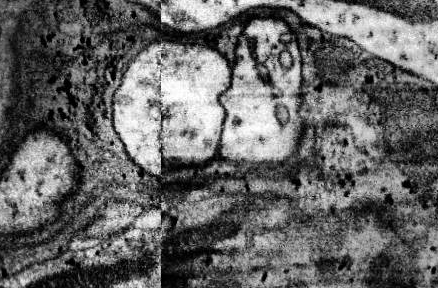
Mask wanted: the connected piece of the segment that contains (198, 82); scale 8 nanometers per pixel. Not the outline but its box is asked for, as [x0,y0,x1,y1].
[114,39,232,177]

